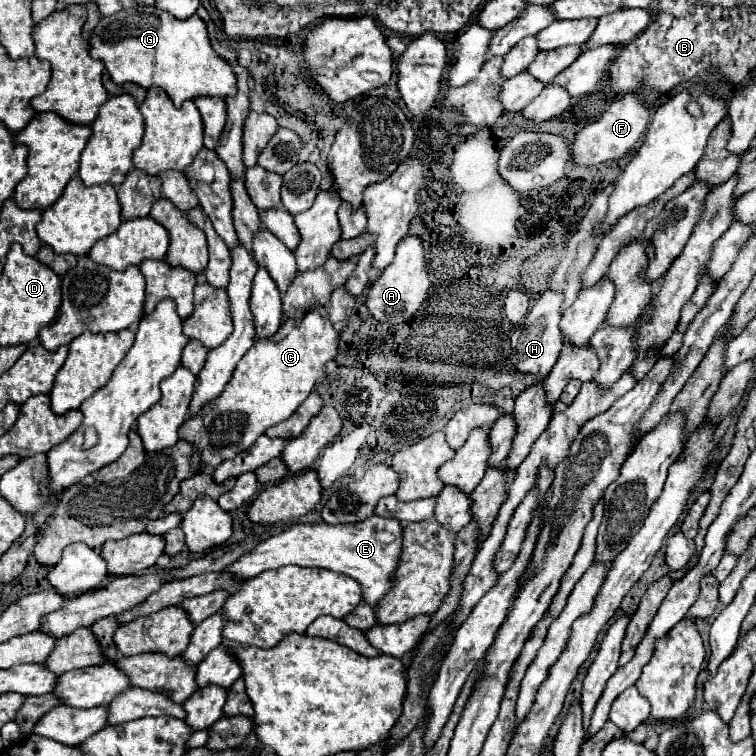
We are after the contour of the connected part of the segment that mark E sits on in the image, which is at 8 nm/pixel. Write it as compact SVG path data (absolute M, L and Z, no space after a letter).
M370 516L368 520L356 524L340 524L330 526L326 522L320 524L292 524L290 528L262 540L252 548L252 552L242 554L234 564L224 568L222 572L230 572L234 578L248 580L266 570L278 570L282 566L302 566L302 568L324 568L350 576L362 586L364 602L378 604L378 600L388 592L390 578L398 568L402 544L402 526L398 520Z

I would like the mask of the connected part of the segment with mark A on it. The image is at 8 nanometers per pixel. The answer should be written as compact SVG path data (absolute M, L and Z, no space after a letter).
M406 236L400 240L392 264L386 266L380 278L370 286L366 294L366 306L376 320L406 320L418 310L418 306L422 306L424 292L428 296L428 288L430 280L424 262L424 242L416 236Z

